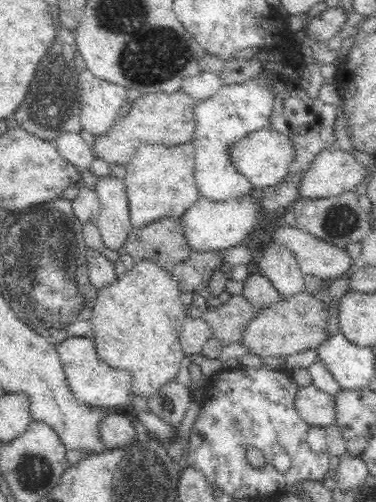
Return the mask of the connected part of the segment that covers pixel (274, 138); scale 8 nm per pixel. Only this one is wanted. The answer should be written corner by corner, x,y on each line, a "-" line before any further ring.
263,128
239,139
230,148
230,158
237,172
249,179
251,187
260,190
273,187
281,183
281,179
285,179
285,175
289,173
289,164
294,161
294,148
289,136
280,134
277,130

